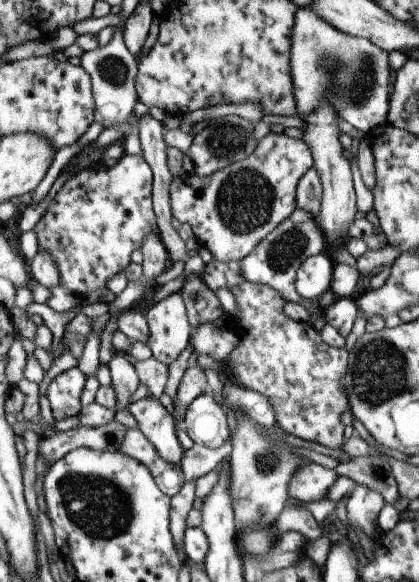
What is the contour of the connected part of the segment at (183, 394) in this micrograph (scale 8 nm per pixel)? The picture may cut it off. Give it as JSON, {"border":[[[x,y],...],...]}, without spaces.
{"border":[[[198,364],[192,367],[186,368],[184,375],[178,389],[176,390],[176,396],[174,396],[172,414],[175,421],[176,428],[181,427],[183,421],[183,415],[185,415],[188,404],[197,398],[200,394],[203,394],[208,390],[206,384],[206,377],[204,370]]]}

